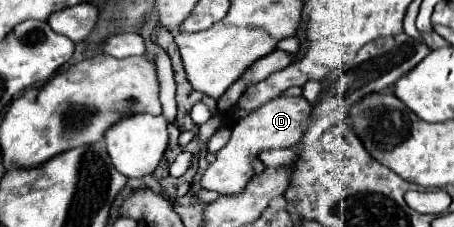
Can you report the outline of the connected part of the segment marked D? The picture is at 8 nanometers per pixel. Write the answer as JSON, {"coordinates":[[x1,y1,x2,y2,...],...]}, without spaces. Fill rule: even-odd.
{"coordinates":[[273,98,267,104,263,104,257,110,251,110,249,114,245,114,243,118,235,120,231,126,231,138,229,142,217,152,217,160,213,164,209,164,209,168,205,170,203,178,201,178,201,186,205,190,215,190,219,194,237,194,241,192,253,172,253,160,259,158,261,152,271,150,271,148,291,148,295,146,303,132,305,126,309,122,311,116,311,104,305,98]]}

